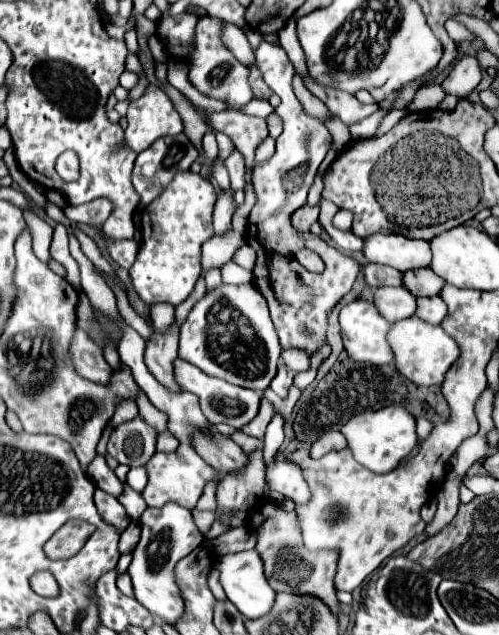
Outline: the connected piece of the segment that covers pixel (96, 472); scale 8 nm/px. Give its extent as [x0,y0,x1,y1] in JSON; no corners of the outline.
[88,455,122,497]

